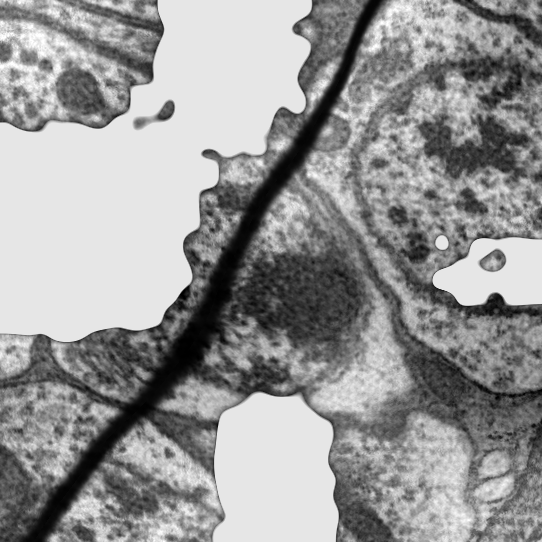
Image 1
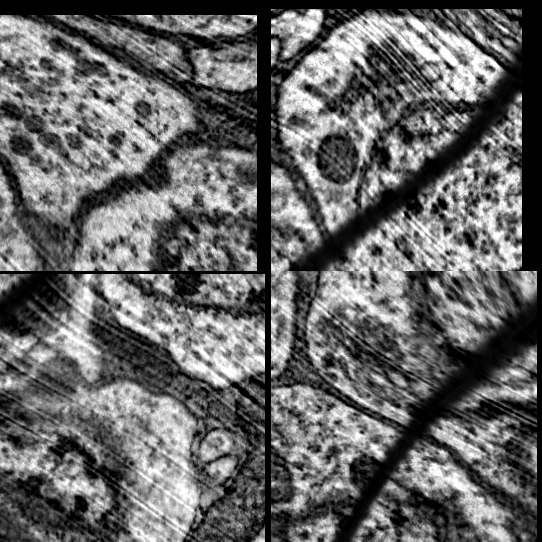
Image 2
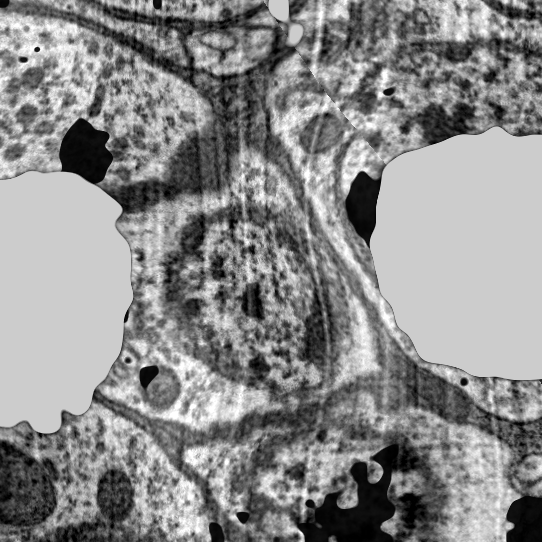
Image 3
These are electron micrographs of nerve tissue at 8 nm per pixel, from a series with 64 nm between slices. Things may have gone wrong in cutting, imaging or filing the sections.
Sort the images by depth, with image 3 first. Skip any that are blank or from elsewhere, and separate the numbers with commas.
3, 2, 1

